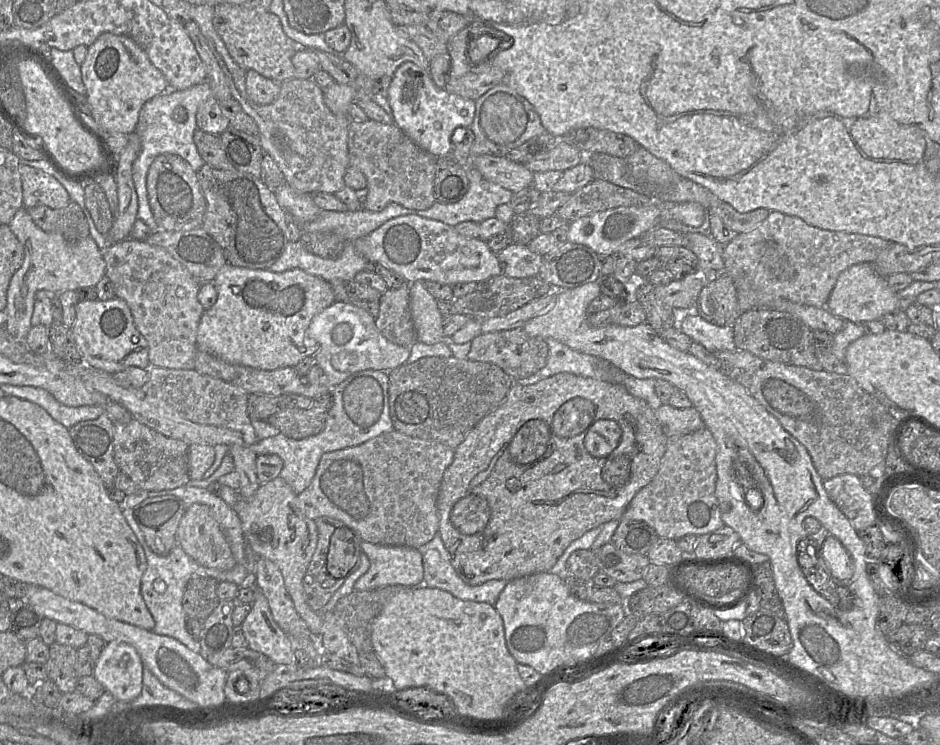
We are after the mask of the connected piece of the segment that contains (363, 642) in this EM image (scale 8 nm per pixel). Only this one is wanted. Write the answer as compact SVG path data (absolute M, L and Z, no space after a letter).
M390 585L369 591L354 589L337 602L333 609L335 617L359 653L374 651L372 623L402 587L406 586Z

